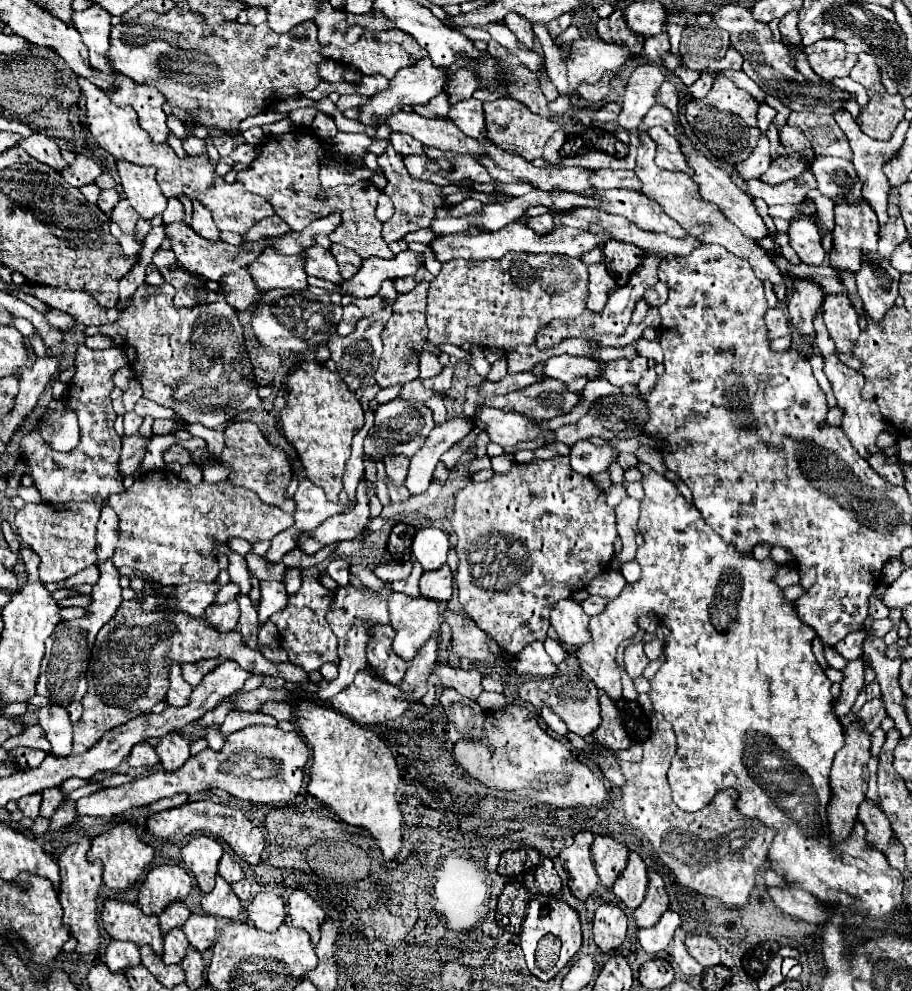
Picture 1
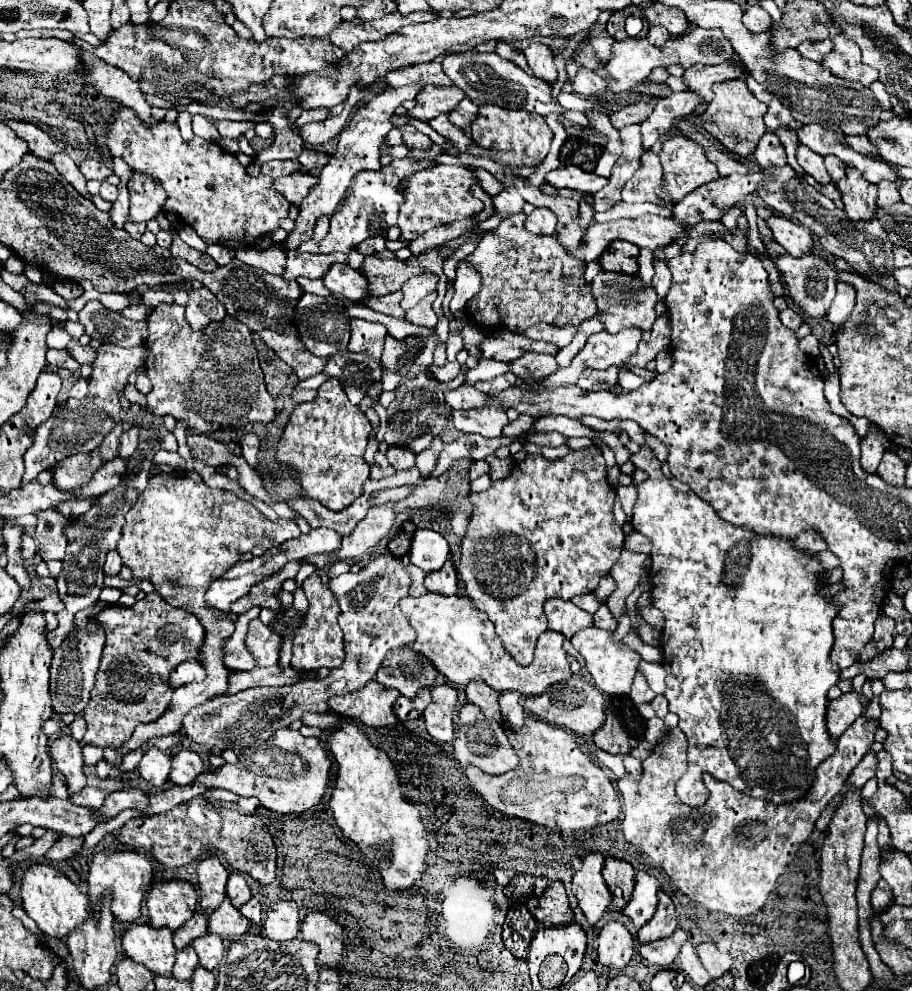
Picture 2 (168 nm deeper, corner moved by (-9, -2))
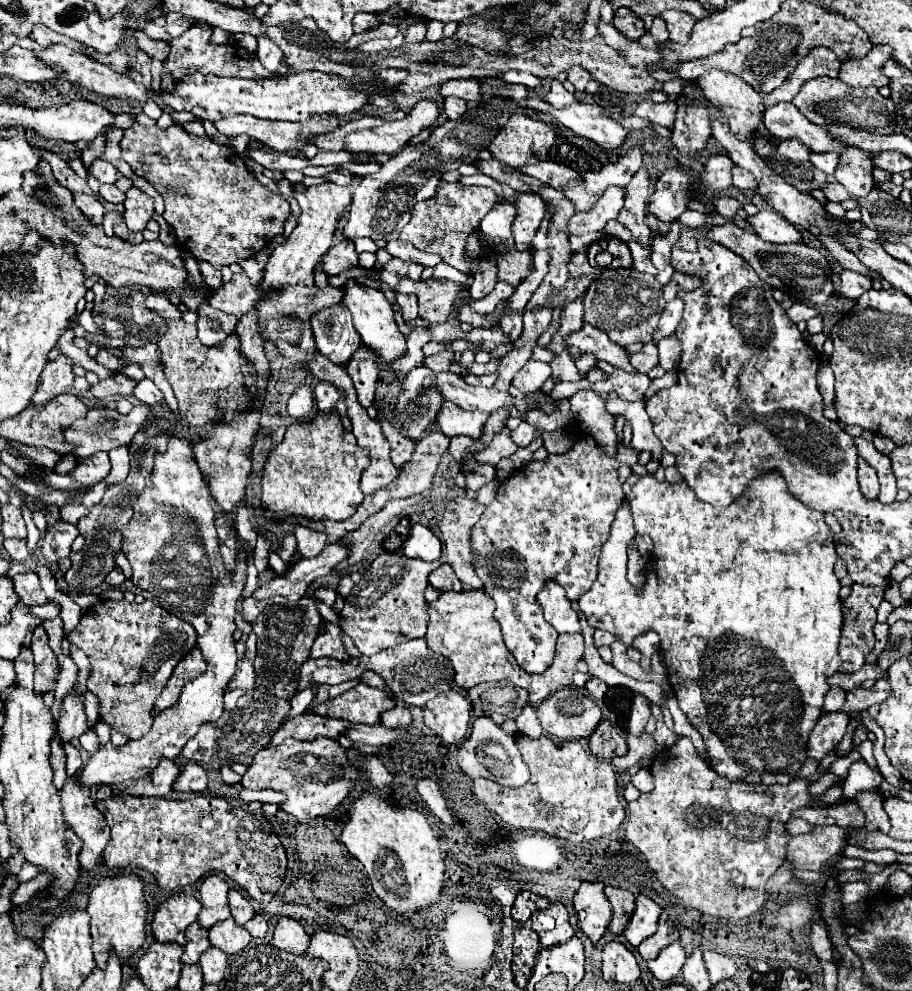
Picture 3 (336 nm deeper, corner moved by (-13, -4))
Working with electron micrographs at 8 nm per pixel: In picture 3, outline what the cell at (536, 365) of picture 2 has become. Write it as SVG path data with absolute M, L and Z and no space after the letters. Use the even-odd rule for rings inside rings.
M530 358L530 360L524 364L524 368L514 376L512 384L514 384L520 392L524 392L524 394L536 392L536 390L540 390L540 386L550 378L550 374L552 374L552 370L550 370L550 366L548 366L546 362L538 362L538 360Z

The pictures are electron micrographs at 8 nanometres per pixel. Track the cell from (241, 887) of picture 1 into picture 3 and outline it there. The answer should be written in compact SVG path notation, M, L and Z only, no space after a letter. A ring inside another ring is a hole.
M256 914L252 920L248 920L246 930L250 932L252 938L264 938L266 930L268 930L268 922L266 922L266 918L262 914Z

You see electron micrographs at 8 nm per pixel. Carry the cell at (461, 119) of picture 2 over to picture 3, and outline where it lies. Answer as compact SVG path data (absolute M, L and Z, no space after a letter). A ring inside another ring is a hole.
M454 96L444 98L444 112L446 112L446 116L450 120L458 120L466 112L466 102L464 100L458 100Z

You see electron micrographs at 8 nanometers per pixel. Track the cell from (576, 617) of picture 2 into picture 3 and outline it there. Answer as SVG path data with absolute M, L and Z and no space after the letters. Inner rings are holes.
M546 580L544 588L536 594L536 602L542 608L544 620L556 628L558 634L580 632L578 614L572 610L564 588L556 580Z

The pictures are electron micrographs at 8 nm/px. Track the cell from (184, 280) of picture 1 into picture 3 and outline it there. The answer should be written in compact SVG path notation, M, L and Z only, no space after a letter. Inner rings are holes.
M204 302L198 310L198 338L204 346L216 346L226 336L230 336L236 328L236 316L224 314L220 310L214 310L208 302Z

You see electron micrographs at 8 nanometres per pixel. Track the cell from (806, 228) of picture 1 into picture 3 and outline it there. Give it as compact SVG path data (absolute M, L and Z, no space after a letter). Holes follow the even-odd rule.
M760 210L754 216L746 216L746 222L766 242L788 244L788 242L802 240L798 228L792 226L792 224L788 224L778 212L772 212L772 210Z

